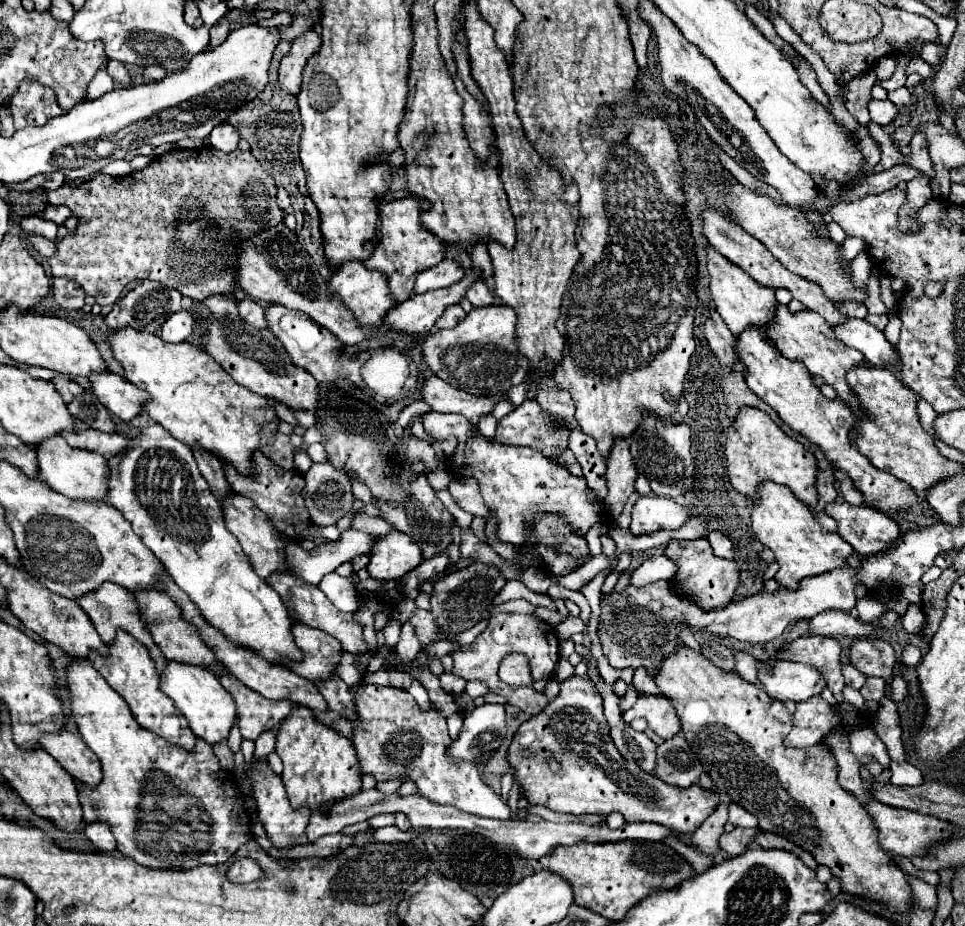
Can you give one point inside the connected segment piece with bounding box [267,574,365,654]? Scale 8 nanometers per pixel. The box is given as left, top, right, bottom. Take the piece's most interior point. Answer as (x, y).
(312, 607)

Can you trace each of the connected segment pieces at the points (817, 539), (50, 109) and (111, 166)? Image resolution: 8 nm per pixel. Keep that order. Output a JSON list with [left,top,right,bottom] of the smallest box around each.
[[751,480,853,588],[9,80,63,128],[101,158,131,178]]

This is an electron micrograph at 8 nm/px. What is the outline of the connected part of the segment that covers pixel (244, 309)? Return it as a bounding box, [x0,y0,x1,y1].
[237,298,265,328]

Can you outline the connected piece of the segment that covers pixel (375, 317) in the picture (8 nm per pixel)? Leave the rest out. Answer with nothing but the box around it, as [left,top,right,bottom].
[327,260,395,326]

